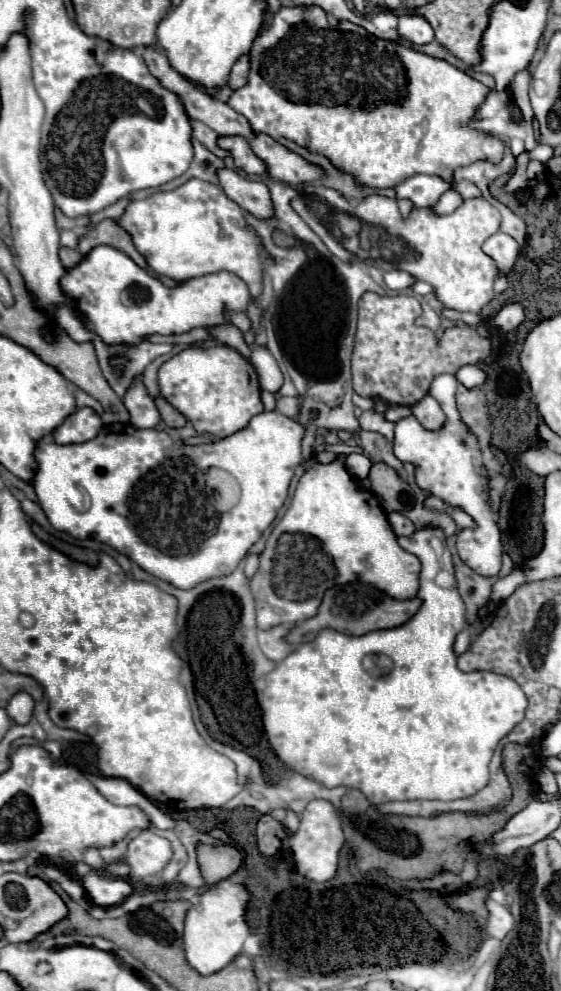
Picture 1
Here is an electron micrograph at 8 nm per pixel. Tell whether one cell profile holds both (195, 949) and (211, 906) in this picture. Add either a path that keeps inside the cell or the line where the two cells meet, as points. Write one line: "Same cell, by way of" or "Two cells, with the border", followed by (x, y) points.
Same cell, by way of (207, 928)

